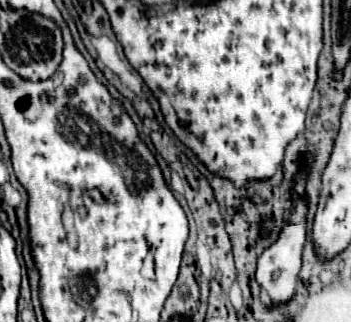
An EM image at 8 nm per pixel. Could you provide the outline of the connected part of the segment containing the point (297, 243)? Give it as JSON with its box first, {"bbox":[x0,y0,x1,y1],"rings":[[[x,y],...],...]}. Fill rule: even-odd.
{"bbox":[255,197,307,305],"rings":[[[299,197],[295,209],[289,213],[289,219],[287,219],[279,239],[267,251],[263,251],[263,255],[257,259],[255,279],[261,285],[261,289],[267,291],[271,305],[285,305],[295,295],[297,273],[301,269],[301,251],[303,251],[303,243],[305,243],[305,215],[307,215],[307,205],[305,205],[305,199]]]}

